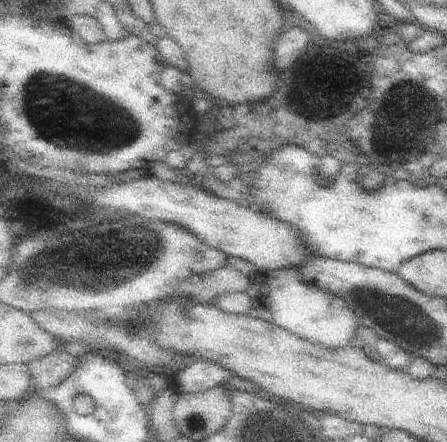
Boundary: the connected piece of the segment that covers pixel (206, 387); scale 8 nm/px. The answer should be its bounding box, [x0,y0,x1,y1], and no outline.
[173,359,235,394]

